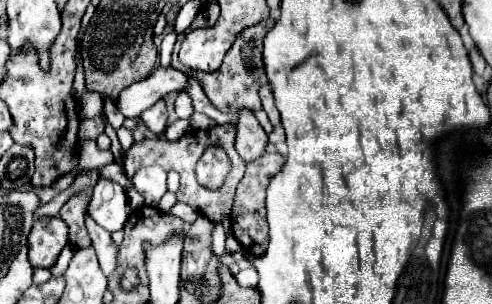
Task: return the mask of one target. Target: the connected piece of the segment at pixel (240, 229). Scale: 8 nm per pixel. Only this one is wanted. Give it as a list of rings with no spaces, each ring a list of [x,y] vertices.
[[[270,153],[256,161],[250,161],[246,165],[246,175],[242,177],[242,181],[238,183],[238,189],[236,189],[236,197],[234,197],[234,205],[232,205],[232,233],[242,243],[246,253],[250,253],[254,257],[262,255],[268,245],[268,223],[266,223],[266,207],[264,207],[266,185],[270,181],[270,177],[282,169],[284,161],[286,159],[280,153]]]

